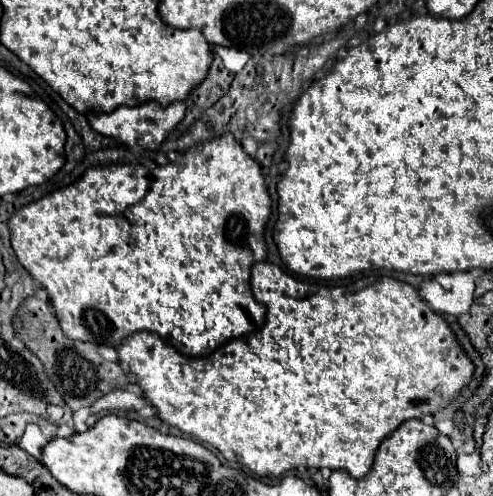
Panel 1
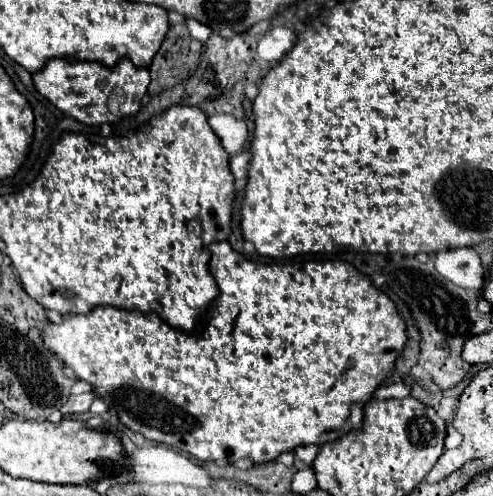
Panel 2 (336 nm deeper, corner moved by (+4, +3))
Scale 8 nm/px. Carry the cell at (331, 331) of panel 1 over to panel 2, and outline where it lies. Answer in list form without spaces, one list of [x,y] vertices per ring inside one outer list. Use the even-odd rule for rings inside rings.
[[[215,242],[211,244],[211,260],[209,272],[213,274],[219,296],[211,302],[209,310],[203,314],[199,324],[191,332],[181,332],[163,322],[155,312],[127,312],[113,306],[95,306],[89,314],[63,314],[61,324],[47,324],[43,328],[43,344],[59,360],[73,370],[77,380],[85,380],[93,384],[93,392],[101,400],[109,400],[109,406],[117,412],[121,424],[131,428],[133,432],[143,434],[147,440],[163,442],[167,446],[179,448],[201,462],[207,460],[221,460],[221,462],[235,462],[239,458],[251,458],[255,464],[273,462],[279,454],[295,450],[297,446],[305,444],[323,444],[329,440],[337,440],[339,436],[355,430],[363,422],[363,408],[371,400],[373,390],[381,384],[381,380],[391,374],[395,360],[403,352],[407,342],[405,322],[395,310],[395,304],[377,290],[371,280],[353,268],[353,264],[345,260],[303,260],[303,262],[285,262],[285,264],[257,264],[247,260],[243,254],[235,252],[229,242]]]

